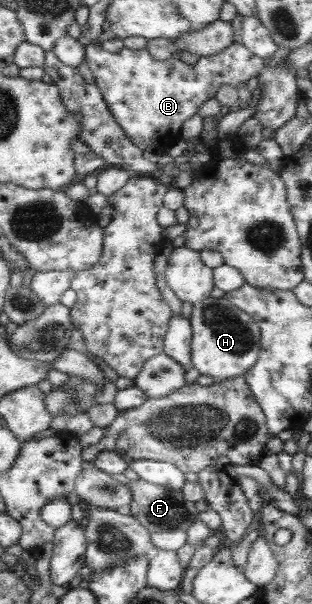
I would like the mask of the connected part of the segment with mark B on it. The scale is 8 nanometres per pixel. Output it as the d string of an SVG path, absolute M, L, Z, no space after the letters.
M98 42L86 47L86 62L95 74L97 85L101 88L104 98L111 106L117 121L123 126L127 135L143 149L153 149L165 152L183 140L183 125L191 117L199 114L199 109L209 100L216 100L219 89L223 85L230 85L237 90L251 77L258 75L265 68L263 58L253 53L240 42L235 42L223 51L211 56L201 56L195 64L189 64L181 58L171 60L159 60L155 58L149 49L130 49L124 47L121 52L112 53L103 49Z

